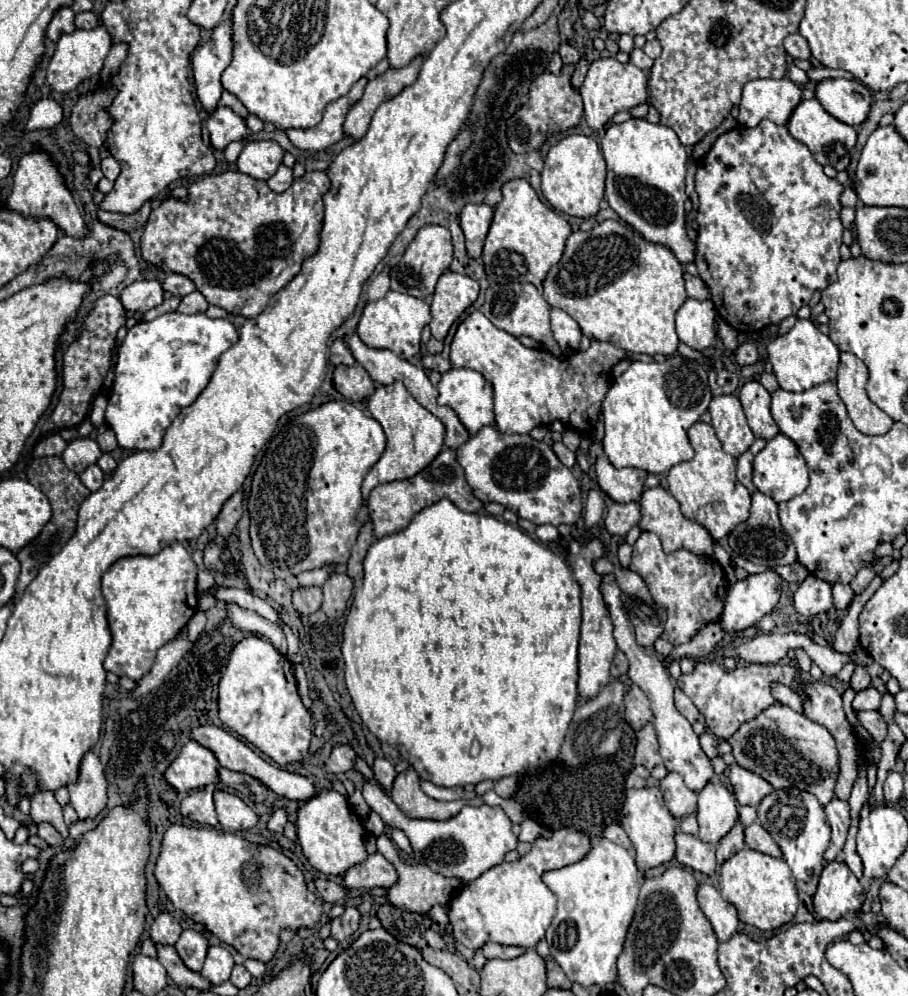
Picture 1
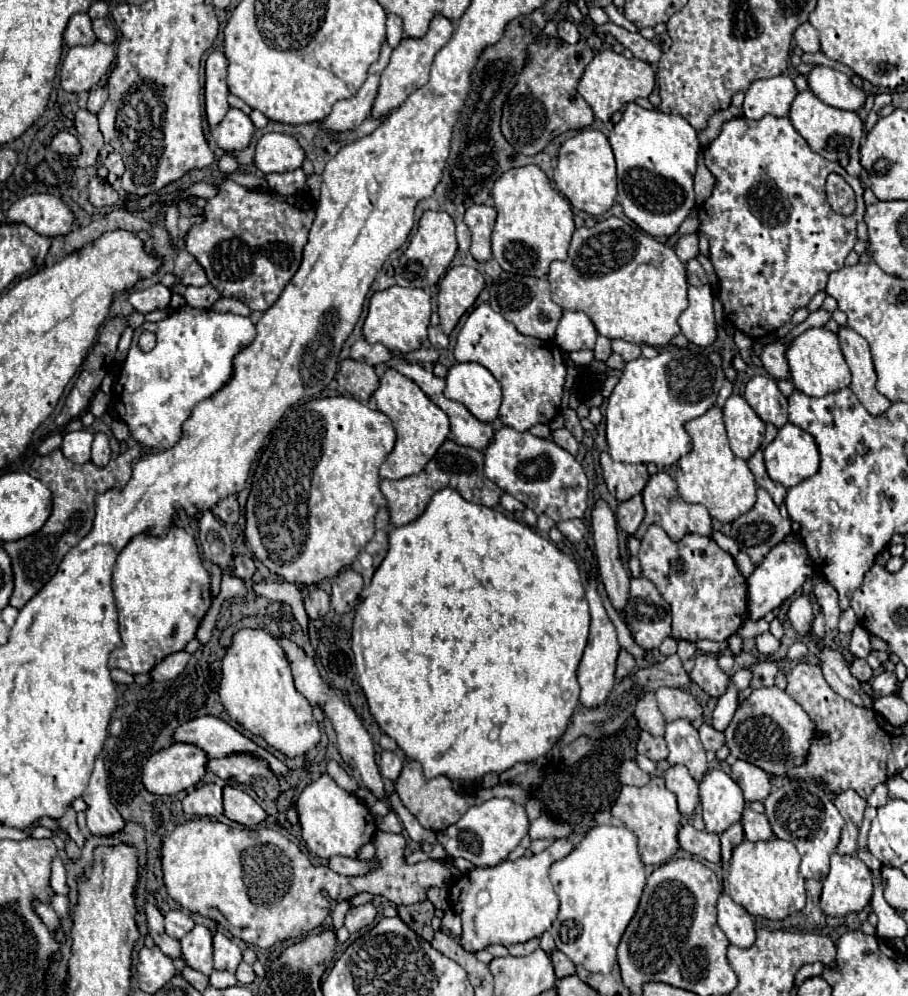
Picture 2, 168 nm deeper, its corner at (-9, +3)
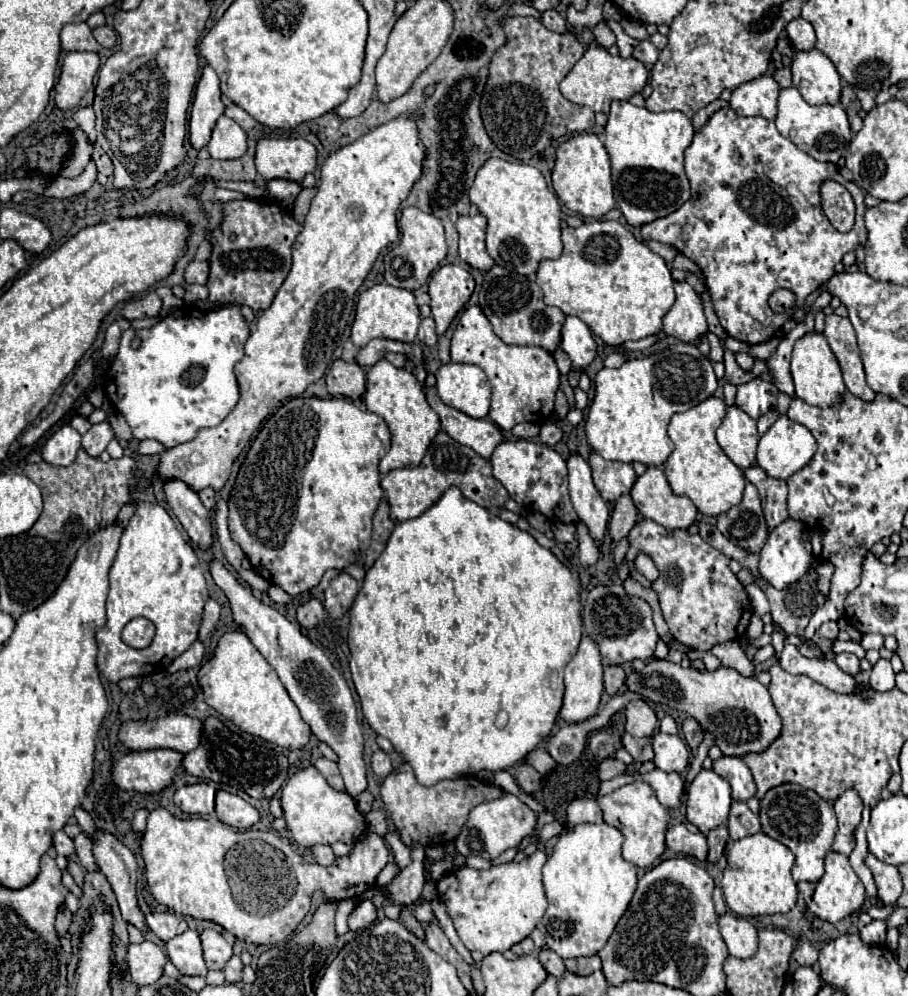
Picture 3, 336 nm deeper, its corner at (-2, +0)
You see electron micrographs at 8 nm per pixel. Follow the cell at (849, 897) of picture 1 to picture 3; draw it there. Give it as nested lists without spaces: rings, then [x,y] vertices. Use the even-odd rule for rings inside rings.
[[[828,852],[826,872],[816,882],[808,910],[826,922],[838,922],[860,910],[866,900],[864,884],[852,870],[848,856]]]

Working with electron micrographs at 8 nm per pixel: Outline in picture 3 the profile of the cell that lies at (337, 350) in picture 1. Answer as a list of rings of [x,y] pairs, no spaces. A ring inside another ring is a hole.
[[[376,338],[370,340],[364,348],[360,348],[356,362],[360,366],[374,366],[378,360],[382,360],[386,356],[386,352],[400,352],[400,354],[412,354],[412,356],[422,356],[422,348],[416,344],[404,344],[404,342],[396,342],[396,340],[384,340],[384,338]]]

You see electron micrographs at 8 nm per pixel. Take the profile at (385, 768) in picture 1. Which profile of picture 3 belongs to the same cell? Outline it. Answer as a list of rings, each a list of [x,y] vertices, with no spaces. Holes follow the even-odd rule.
[[[382,750],[374,752],[374,756],[372,756],[372,770],[374,770],[374,774],[376,774],[376,776],[386,778],[386,776],[392,772],[390,756],[388,756],[386,752],[382,752]]]

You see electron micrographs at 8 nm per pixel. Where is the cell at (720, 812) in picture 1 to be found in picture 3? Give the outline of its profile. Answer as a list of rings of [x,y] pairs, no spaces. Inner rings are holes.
[[[702,770],[688,788],[686,818],[702,834],[708,834],[712,828],[728,820],[730,804],[730,784],[724,778],[720,778],[714,770]]]

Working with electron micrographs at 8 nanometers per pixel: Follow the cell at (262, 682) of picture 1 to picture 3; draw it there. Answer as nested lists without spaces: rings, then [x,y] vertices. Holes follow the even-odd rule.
[[[226,632],[218,640],[214,658],[200,668],[198,680],[204,690],[206,704],[232,720],[240,730],[274,742],[286,750],[300,750],[308,744],[312,736],[310,726],[302,720],[286,688],[282,688],[274,668],[270,668],[268,660],[252,646],[244,632]]]

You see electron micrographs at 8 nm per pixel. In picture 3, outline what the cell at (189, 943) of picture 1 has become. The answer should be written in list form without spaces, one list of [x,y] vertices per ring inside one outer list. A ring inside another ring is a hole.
[[[186,930],[184,934],[172,938],[166,944],[170,962],[186,976],[206,976],[206,964],[202,958],[200,934],[196,930]]]

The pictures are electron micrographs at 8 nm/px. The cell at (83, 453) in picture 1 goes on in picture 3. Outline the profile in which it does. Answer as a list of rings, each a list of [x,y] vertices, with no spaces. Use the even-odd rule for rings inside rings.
[[[64,424],[44,444],[42,458],[54,466],[70,466],[76,460],[78,450],[80,450],[80,434],[68,424]]]

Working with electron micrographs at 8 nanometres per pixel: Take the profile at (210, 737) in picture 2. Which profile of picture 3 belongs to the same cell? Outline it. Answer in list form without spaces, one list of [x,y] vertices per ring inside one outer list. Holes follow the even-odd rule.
[[[166,716],[154,722],[126,722],[120,728],[120,740],[130,750],[172,748],[188,754],[200,746],[204,724],[198,718]]]

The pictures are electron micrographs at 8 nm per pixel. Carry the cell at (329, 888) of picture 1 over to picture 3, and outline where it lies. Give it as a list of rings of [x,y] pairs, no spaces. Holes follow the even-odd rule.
[[[156,808],[148,814],[148,826],[142,838],[142,856],[146,862],[146,880],[152,896],[172,908],[176,914],[192,916],[196,920],[210,920],[220,924],[224,930],[234,934],[238,940],[248,944],[278,944],[294,934],[298,924],[310,910],[312,892],[320,890],[330,902],[340,902],[346,898],[362,896],[376,876],[388,864],[388,848],[382,836],[368,832],[356,842],[354,852],[346,858],[336,858],[330,868],[309,864],[302,860],[298,852],[292,850],[288,842],[272,832],[264,830],[236,830],[222,822],[210,822],[204,818],[174,818],[166,808]]]

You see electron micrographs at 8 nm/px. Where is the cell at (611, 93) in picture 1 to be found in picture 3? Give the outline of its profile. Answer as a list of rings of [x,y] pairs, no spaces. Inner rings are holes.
[[[592,46],[584,52],[584,56],[574,64],[574,68],[560,82],[560,92],[566,100],[574,104],[582,104],[592,108],[594,112],[608,114],[612,100],[628,100],[634,94],[640,94],[648,82],[648,70],[642,62],[634,58],[612,56],[602,46]]]

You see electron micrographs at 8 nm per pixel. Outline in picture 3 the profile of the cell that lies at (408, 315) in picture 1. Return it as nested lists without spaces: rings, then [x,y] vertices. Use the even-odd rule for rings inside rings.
[[[376,284],[364,290],[356,304],[356,318],[352,324],[352,342],[362,348],[374,338],[388,338],[412,344],[416,340],[416,332],[420,326],[420,310],[416,306],[414,294],[404,288],[394,288],[390,284]]]

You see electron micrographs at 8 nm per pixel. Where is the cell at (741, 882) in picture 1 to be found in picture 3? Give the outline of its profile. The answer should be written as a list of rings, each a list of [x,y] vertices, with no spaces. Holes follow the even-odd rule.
[[[758,832],[754,836],[746,836],[736,840],[728,852],[728,866],[722,878],[722,892],[728,908],[744,918],[758,918],[768,914],[784,914],[796,904],[796,882],[790,876],[790,868],[794,864],[794,854],[778,840]]]

